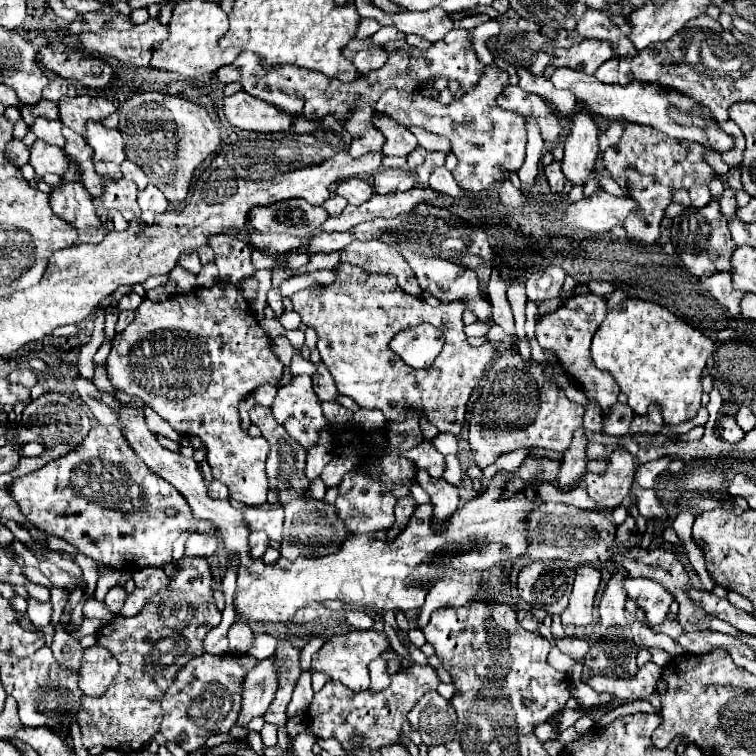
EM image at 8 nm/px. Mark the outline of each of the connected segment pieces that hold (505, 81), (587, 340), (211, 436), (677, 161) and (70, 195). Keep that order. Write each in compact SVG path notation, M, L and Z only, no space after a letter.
M493 63L485 67L483 79L479 79L479 83L471 87L471 91L467 91L461 99L453 101L451 105L443 105L437 99L427 99L421 93L405 93L405 91L389 89L377 101L375 109L383 113L393 111L399 117L403 115L403 107L405 107L407 119L401 123L417 125L423 127L425 131L447 137L451 143L451 151L459 161L457 169L453 171L455 181L465 191L481 193L491 183L501 181L511 171L517 171L525 161L525 145L527 145L525 119L521 115L499 109L495 105L495 99L505 91L507 85L509 85L509 75Z
M619 289L615 293L611 293L611 295L593 295L593 293L573 295L557 311L553 311L549 315L543 315L537 321L537 333L535 333L539 345L543 349L555 351L555 355L557 355L559 363L563 365L563 369L567 371L567 375L573 377L573 381L577 381L581 385L583 393L589 399L599 401L603 411L609 411L609 407L613 403L617 403L619 385L615 383L613 375L609 375L607 371L599 371L595 367L595 363L591 359L591 353L589 353L589 345L591 345L591 339L593 339L597 327L605 319L607 307L615 307L621 299L625 299L625 293L619 291Z
M219 281L215 287L195 287L189 293L177 293L157 303L143 299L135 311L135 319L111 341L107 373L109 381L119 391L139 397L175 431L201 439L207 449L207 461L213 469L213 477L229 487L231 499L245 505L263 505L267 501L269 485L265 475L265 457L269 453L269 443L262 436L251 437L241 429L237 405L259 385L277 385L285 373L285 365L271 351L271 339L255 319L239 285Z
M639 127L639 129L625 129L627 133L631 133L627 139L631 139L629 143L619 143L615 149L607 149L605 151L605 165L607 165L607 171L619 179L625 179L625 165L635 165L641 173L649 173L649 175L655 175L655 179L667 187L671 187L673 191L685 187L689 189L691 185L695 183L701 183L701 185L707 185L711 179L713 179L713 169L703 161L703 151L709 151L707 147L701 147L699 143L693 143L693 141L677 141L677 139L671 139L655 129L649 129L649 127Z
M69 177L63 179L63 185L53 189L51 193L51 207L55 215L67 219L67 223L77 229L79 239L75 245L99 243L105 237L107 229L99 221L95 213L95 203L81 183L71 181Z

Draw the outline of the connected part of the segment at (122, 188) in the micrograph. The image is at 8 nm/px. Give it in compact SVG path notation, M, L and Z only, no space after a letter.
M121 179L117 183L105 181L105 195L101 197L101 201L107 209L121 211L127 221L141 215L141 207L137 205L137 185L127 179Z

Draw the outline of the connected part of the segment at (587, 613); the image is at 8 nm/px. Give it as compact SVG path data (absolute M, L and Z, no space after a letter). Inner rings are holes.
M581 565L575 569L575 585L567 609L561 615L563 625L589 625L595 593L601 581L599 569L591 565Z

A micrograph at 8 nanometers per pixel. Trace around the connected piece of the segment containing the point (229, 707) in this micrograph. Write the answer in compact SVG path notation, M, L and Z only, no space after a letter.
M203 653L187 663L185 669L177 673L175 683L169 687L161 699L163 723L161 735L167 741L175 741L183 751L193 753L201 749L211 735L229 733L237 723L241 707L241 689L247 671L255 667L257 659L253 655L209 655Z

